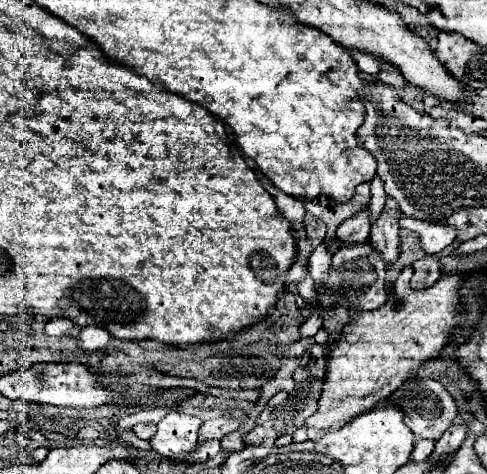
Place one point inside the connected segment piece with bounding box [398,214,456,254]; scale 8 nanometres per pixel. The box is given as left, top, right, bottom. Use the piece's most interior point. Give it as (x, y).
(435, 237)

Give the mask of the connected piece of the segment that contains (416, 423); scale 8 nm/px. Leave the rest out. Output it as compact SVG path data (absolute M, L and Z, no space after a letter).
M408 378L392 396L390 402L402 408L404 412L404 424L414 432L416 438L428 438L428 440L438 440L452 424L456 418L456 402L448 394L448 390L432 378Z

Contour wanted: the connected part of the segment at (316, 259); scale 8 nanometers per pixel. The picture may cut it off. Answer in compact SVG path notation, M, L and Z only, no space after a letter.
M322 242L310 256L308 260L308 270L310 276L316 280L316 276L324 276L324 272L328 272L328 264L332 262L332 256L326 250L326 242Z

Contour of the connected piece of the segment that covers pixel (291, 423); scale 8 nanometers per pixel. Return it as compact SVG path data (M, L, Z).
M314 378L312 382L298 382L296 390L290 392L288 402L280 406L278 414L272 414L264 424L254 428L246 444L248 446L260 446L266 436L284 436L284 434L294 434L308 416L312 416L318 408L318 398L322 392L322 382L324 378Z

